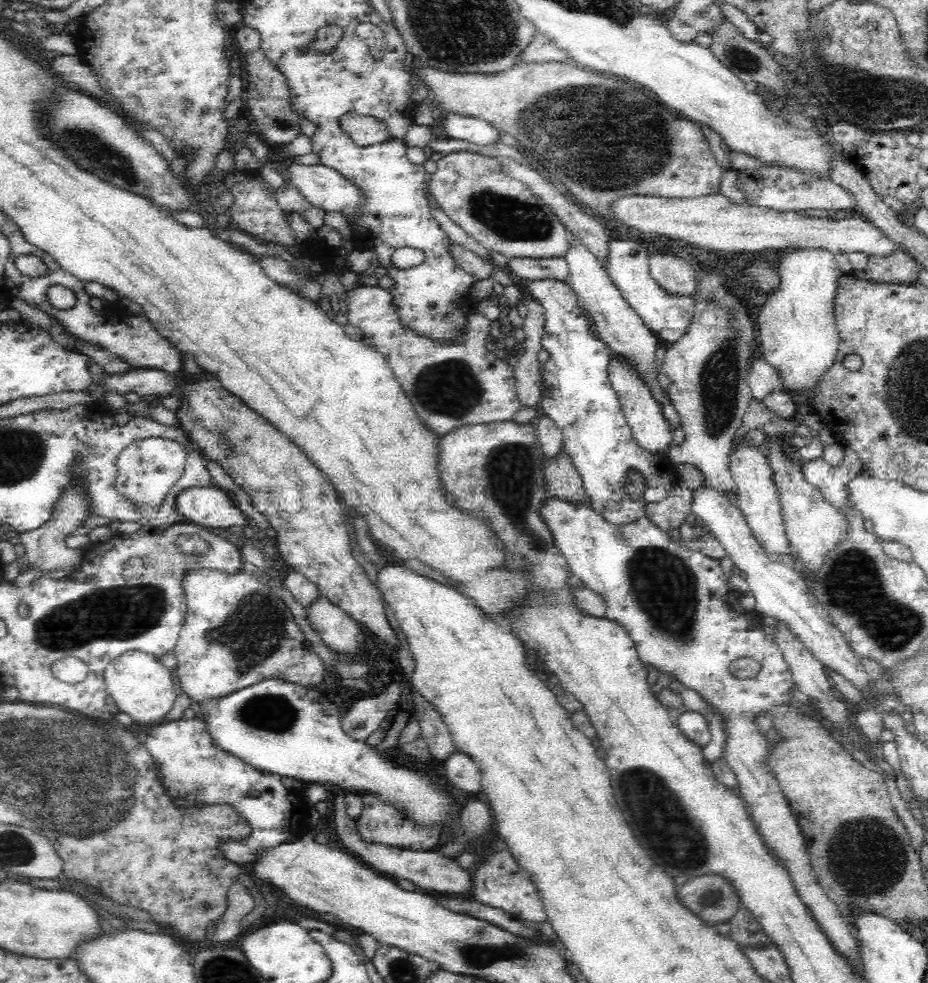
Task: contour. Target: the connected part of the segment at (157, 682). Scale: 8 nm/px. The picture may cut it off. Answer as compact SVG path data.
M126 652L113 660L104 669L105 689L116 703L119 712L128 714L138 724L150 724L161 720L172 710L176 700L176 690L171 673L160 660L141 652Z

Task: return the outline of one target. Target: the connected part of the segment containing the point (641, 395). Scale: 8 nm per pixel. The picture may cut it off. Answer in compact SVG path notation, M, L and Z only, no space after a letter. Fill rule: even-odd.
M618 356L612 359L610 377L612 377L612 386L620 398L623 414L631 426L637 443L645 451L655 455L666 456L666 452L670 450L670 444L672 444L674 425L664 415L662 403L654 397L654 393L646 382L633 376L632 372L628 370L627 364Z

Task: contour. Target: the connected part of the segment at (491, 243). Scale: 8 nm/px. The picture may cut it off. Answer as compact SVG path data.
M470 151L444 154L437 161L437 171L429 178L428 193L434 205L442 209L458 226L488 250L512 259L565 258L576 238L567 230L555 212L522 180L506 176L503 164L494 156Z

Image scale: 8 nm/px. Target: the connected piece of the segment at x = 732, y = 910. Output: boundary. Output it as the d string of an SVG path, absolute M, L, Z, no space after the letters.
M717 872L690 878L679 887L678 896L692 912L712 925L728 922L743 906L734 883Z

